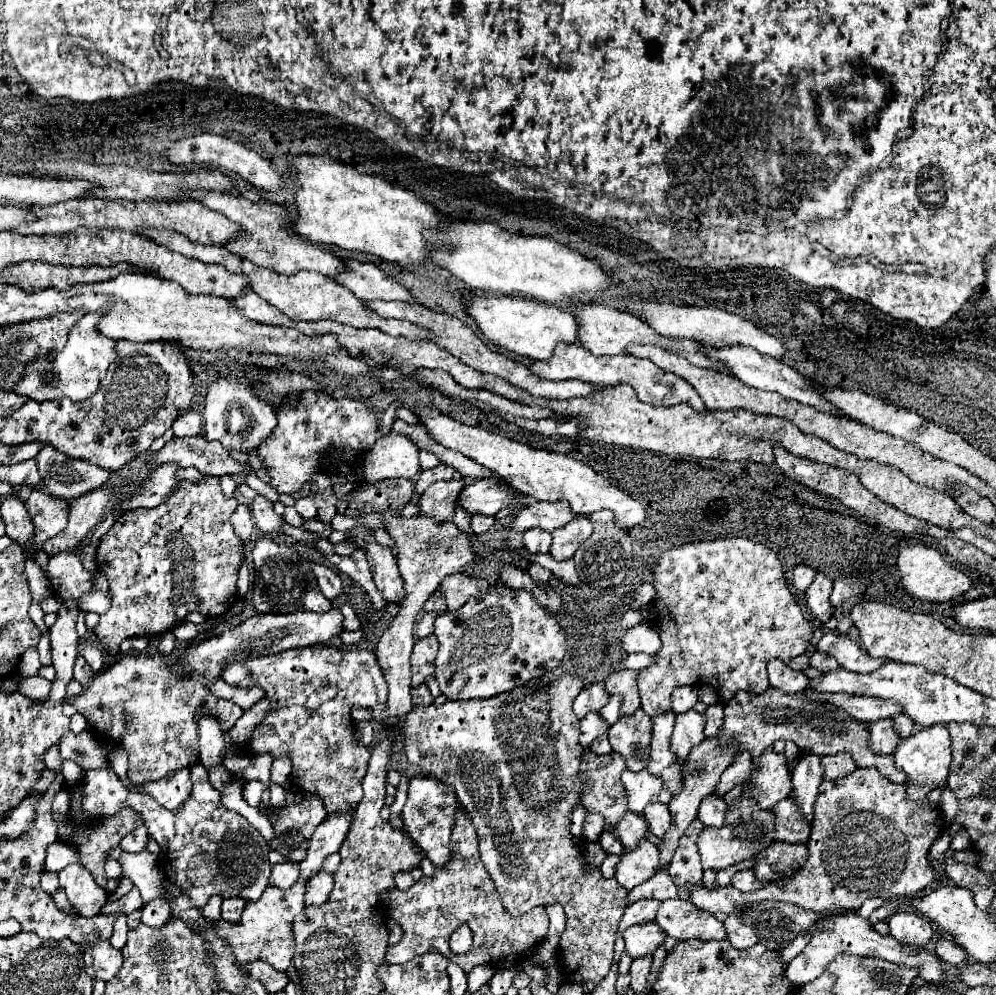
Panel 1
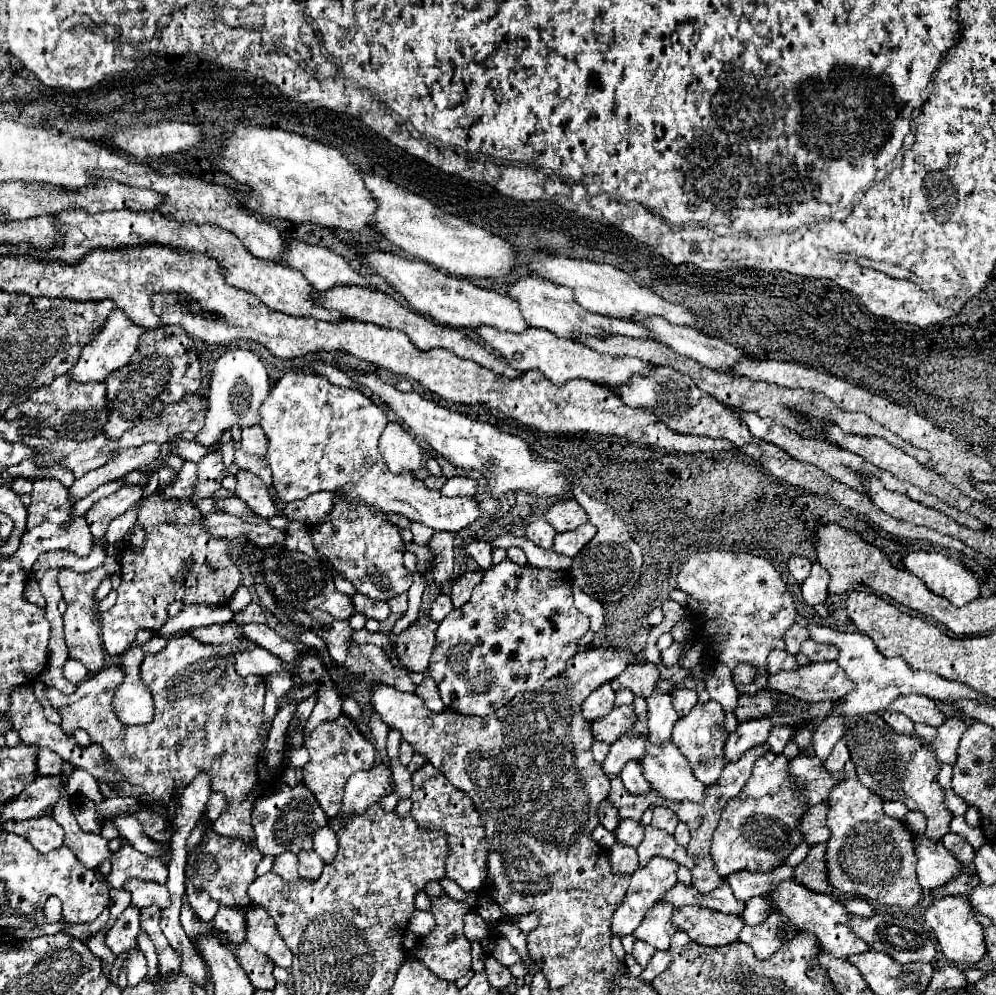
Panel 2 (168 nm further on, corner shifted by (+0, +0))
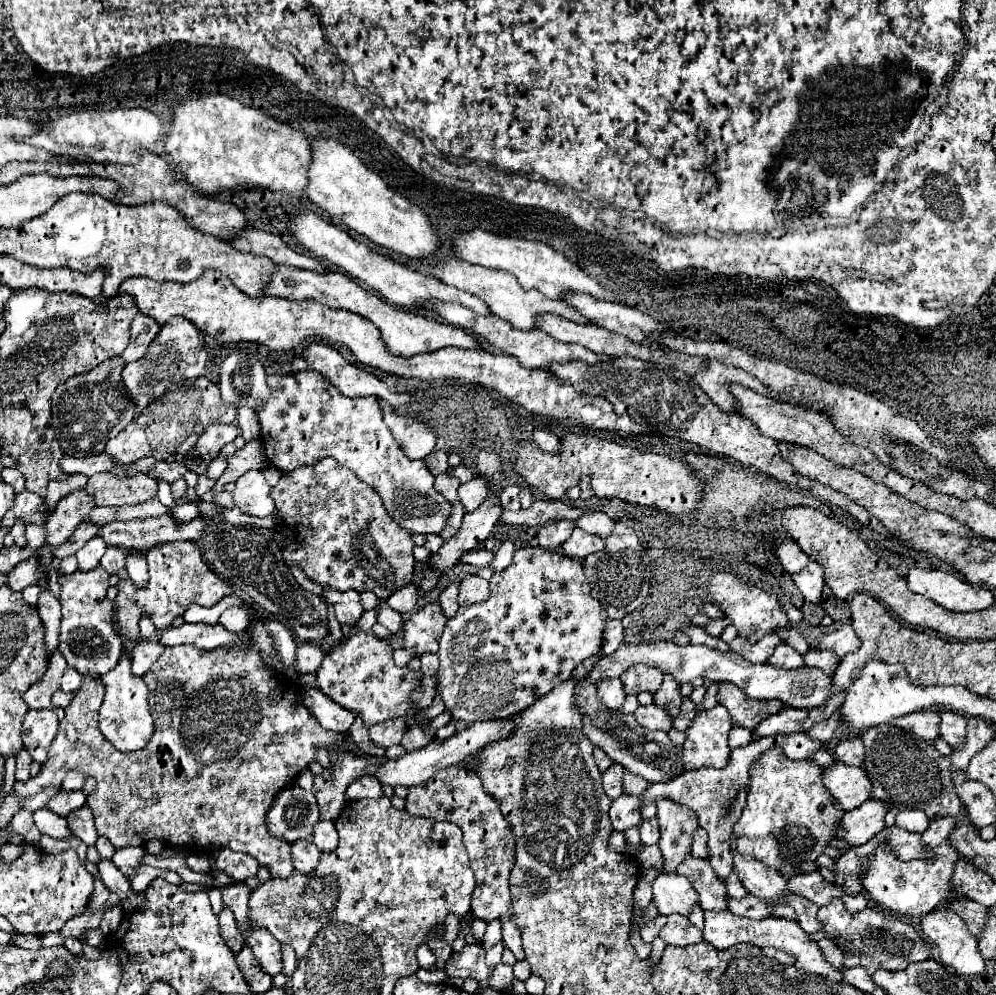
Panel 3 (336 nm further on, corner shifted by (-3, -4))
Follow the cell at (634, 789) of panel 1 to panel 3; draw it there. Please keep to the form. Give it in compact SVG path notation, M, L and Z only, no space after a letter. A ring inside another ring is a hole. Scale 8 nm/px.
M623 770L623 792L625 794L635 794L635 796L641 796L645 790L647 790L649 782L629 770Z

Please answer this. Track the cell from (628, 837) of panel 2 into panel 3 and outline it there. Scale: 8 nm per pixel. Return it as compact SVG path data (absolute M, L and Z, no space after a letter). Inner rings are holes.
M657 818L653 820L643 820L639 824L639 830L641 830L641 844L649 846L649 844L657 844L659 842L659 822Z

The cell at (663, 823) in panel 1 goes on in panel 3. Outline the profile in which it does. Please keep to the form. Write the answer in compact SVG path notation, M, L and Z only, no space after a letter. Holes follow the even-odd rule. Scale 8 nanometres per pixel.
M659 798L657 808L657 820L661 830L659 848L665 860L663 872L669 874L689 856L693 834L699 828L699 822L693 810L679 802L673 802L671 798Z

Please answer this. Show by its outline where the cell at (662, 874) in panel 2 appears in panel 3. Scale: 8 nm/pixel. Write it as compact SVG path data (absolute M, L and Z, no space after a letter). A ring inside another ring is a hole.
M659 874L653 882L653 900L657 902L659 914L665 914L665 916L669 916L669 914L689 916L691 910L695 906L699 906L699 894L691 886L691 882L681 874Z

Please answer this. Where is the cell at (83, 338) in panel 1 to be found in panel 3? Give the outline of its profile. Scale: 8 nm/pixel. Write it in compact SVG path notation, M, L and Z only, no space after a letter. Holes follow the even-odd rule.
M139 312L131 324L131 340L129 340L129 346L125 348L125 352L121 354L123 360L127 364L139 360L145 354L147 346L153 342L153 338L159 334L159 330L161 330L161 326L153 318Z

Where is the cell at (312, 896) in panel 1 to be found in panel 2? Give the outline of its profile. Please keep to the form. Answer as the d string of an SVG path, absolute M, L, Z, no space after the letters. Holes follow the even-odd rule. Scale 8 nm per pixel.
M314 850L298 854L300 878L304 878L308 882L314 882L322 874L322 868L324 868L324 862L322 862L322 858L318 858L318 854L314 854Z

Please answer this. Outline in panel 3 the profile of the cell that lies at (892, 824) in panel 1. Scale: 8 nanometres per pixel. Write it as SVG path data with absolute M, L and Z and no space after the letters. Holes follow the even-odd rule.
M953 817L934 818L930 821L928 829L922 834L924 845L934 845L935 858L929 860L913 859L911 862L901 862L893 854L889 854L885 846L879 846L865 864L865 872L861 876L865 892L881 906L903 916L921 916L939 908L945 900L949 900L953 892L949 882L955 872L957 860L961 860L961 854L948 841L955 824L956 819Z

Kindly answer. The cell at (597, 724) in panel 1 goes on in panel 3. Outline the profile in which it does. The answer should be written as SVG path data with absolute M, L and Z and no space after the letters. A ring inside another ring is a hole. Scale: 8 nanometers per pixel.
M651 704L651 706L639 706L635 710L635 718L647 730L669 732L673 728L673 718L671 718L669 710L661 708L661 706L655 706L655 704Z

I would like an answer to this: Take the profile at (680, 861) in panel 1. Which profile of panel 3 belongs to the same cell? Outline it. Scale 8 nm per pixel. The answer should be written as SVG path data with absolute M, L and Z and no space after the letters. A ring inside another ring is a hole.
M797 732L797 734L779 734L779 736L767 736L761 738L757 742L751 742L745 748L737 748L731 752L729 762L725 768L721 770L713 770L713 768L699 768L699 770L683 770L677 778L669 780L669 782L659 782L659 784L651 784L647 788L647 792L641 796L641 806L647 806L649 802L655 802L657 798L673 798L677 802L681 802L683 806L691 808L693 812L697 812L699 816L699 824L701 828L707 830L709 834L709 864L717 870L717 874L725 880L729 876L729 872L733 870L733 854L729 850L729 834L737 822L737 818L741 816L747 792L749 792L749 766L753 764L753 760L757 760L765 750L769 750L771 746L781 746L785 750L785 754L793 760L805 760L811 754L815 754L817 750L827 750L827 742L817 742L811 740L805 732Z

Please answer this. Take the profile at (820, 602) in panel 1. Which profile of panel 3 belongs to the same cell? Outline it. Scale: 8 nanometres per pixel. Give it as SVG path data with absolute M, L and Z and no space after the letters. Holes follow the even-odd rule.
M809 562L801 572L791 576L795 586L801 590L801 594L805 596L805 600L809 602L819 602L821 600L821 590L825 584L823 578L823 570L817 562Z

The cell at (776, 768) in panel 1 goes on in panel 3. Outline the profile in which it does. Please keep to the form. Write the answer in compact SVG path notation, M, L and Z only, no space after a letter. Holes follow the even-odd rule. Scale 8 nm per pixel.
M835 762L831 768L823 770L825 786L833 794L837 806L845 810L855 810L869 798L871 794L871 780L863 768L853 768L841 762Z

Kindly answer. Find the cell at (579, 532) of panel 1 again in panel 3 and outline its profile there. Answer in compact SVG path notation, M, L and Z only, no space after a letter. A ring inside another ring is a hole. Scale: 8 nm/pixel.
M575 528L571 538L563 544L563 552L567 556L571 556L571 558L577 558L577 560L583 560L589 554L599 552L603 548L605 548L605 540L603 538L597 538L595 534L589 534L589 532L579 530L579 528Z

